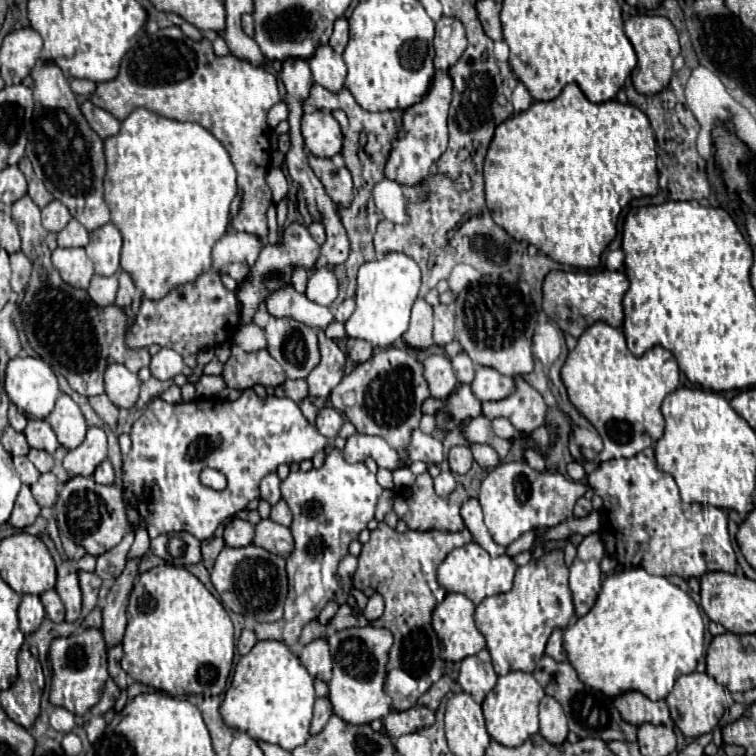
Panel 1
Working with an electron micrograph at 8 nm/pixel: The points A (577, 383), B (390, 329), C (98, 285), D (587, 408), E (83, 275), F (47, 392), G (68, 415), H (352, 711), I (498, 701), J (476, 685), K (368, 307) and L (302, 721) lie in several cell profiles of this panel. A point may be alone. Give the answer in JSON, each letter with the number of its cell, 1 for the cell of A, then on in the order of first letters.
{"A":1,"B":2,"C":3,"D":1,"E":4,"F":5,"G":6,"H":7,"I":8,"J":9,"K":2,"L":10}

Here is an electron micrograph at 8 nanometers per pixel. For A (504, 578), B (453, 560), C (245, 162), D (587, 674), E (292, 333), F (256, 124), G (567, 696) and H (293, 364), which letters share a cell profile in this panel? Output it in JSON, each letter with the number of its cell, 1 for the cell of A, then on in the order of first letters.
{"A":1,"B":1,"C":2,"D":3,"E":4,"F":2,"G":5,"H":4}

